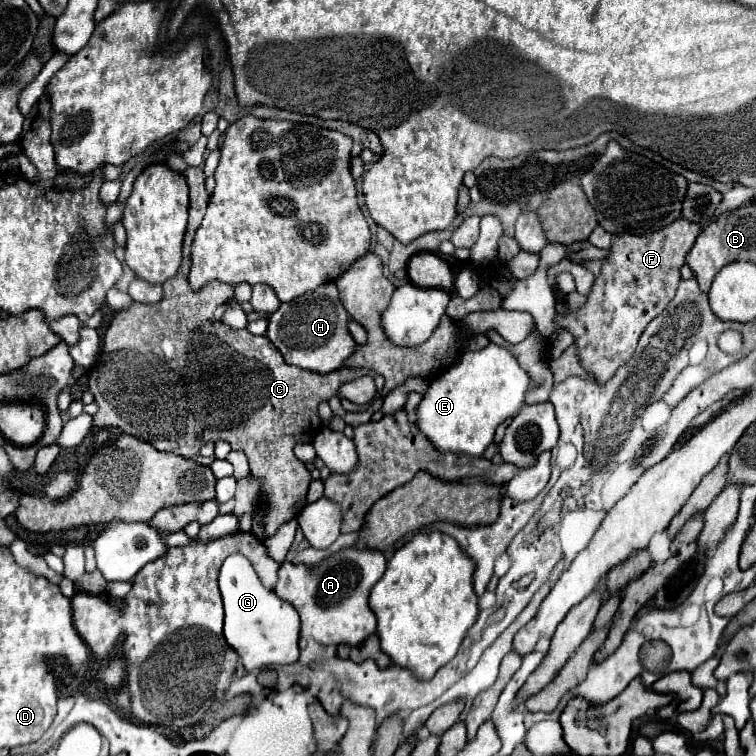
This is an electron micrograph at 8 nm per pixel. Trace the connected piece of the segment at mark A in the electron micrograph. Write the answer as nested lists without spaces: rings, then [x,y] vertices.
[[[343,548],[337,554],[329,556],[325,562],[321,562],[317,568],[307,568],[303,564],[291,564],[291,562],[283,562],[279,566],[279,580],[275,584],[275,594],[293,604],[293,608],[299,612],[301,616],[301,638],[299,638],[299,646],[305,648],[309,640],[317,640],[319,644],[347,644],[347,646],[359,646],[361,642],[365,642],[371,634],[375,634],[377,628],[377,620],[373,610],[367,604],[369,592],[375,586],[375,582],[383,576],[387,566],[387,560],[383,556],[383,552],[371,552],[367,548]]]

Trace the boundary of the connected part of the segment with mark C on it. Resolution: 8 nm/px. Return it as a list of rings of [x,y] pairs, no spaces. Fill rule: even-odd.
[[[187,168],[185,180],[189,184],[189,222],[187,232],[183,240],[183,260],[177,276],[163,282],[163,298],[155,304],[133,304],[127,312],[119,312],[105,338],[103,338],[103,350],[89,370],[89,390],[95,396],[95,402],[99,404],[99,412],[93,416],[97,428],[117,428],[119,432],[131,434],[135,438],[141,438],[149,444],[153,444],[161,452],[173,452],[181,454],[185,458],[195,458],[199,454],[199,448],[207,442],[225,440],[233,446],[233,450],[245,450],[249,458],[251,472],[263,480],[261,488],[261,506],[267,510],[265,518],[265,536],[273,536],[277,528],[283,523],[296,518],[297,502],[301,502],[307,496],[311,474],[305,468],[305,464],[293,454],[293,446],[297,442],[313,442],[317,432],[321,430],[321,418],[317,414],[317,408],[323,400],[329,400],[333,394],[337,394],[337,388],[343,382],[351,382],[362,376],[373,376],[377,384],[377,392],[381,392],[383,376],[367,370],[367,368],[339,368],[329,374],[315,374],[309,370],[301,370],[297,366],[285,364],[281,352],[273,346],[273,342],[267,336],[255,336],[247,328],[233,330],[225,326],[221,320],[213,318],[215,308],[225,304],[233,298],[233,284],[225,282],[209,282],[199,292],[193,292],[187,284],[187,272],[189,272],[189,246],[193,242],[195,230],[201,224],[205,216],[205,208],[209,202],[209,194],[205,192],[205,174],[197,168]],[[153,332],[173,332],[173,336],[179,336],[181,340],[181,352],[175,352],[169,360],[161,360],[165,364],[165,372],[169,372],[169,392],[181,392],[181,404],[185,404],[183,412],[171,412],[171,406],[151,406],[151,402],[137,402],[137,364],[145,364],[145,360],[137,360],[141,352],[149,352],[145,344],[149,344],[149,336]]]

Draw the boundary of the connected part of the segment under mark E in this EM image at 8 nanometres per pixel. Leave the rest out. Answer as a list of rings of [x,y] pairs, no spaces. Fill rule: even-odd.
[[[485,346],[483,350],[477,352],[467,352],[461,356],[461,360],[443,376],[433,380],[423,392],[423,400],[417,406],[417,428],[425,434],[425,438],[433,444],[433,448],[445,456],[445,454],[455,454],[455,456],[483,456],[485,448],[493,442],[495,430],[501,422],[517,414],[519,406],[523,404],[525,392],[529,390],[529,376],[521,366],[517,364],[517,358],[503,346]]]

